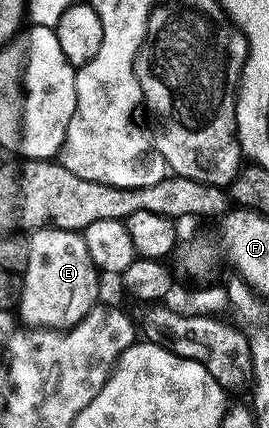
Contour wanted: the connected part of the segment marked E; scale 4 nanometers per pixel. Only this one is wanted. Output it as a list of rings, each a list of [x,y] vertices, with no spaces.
[[[45,227],[33,230],[28,240],[28,263],[25,272],[21,274],[21,308],[34,312],[35,326],[59,331],[71,329],[100,301],[100,272],[88,253],[83,234],[72,229]]]

